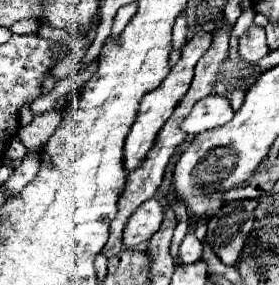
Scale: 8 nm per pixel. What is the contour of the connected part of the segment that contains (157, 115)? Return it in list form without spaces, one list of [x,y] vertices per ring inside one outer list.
[[[197,25],[193,39],[185,43],[183,53],[181,53],[181,59],[179,59],[179,63],[171,69],[171,73],[167,75],[167,79],[165,79],[153,93],[147,93],[147,95],[143,97],[141,107],[139,107],[139,113],[137,113],[137,119],[135,119],[135,123],[133,123],[133,127],[131,127],[129,135],[127,135],[127,141],[125,141],[123,167],[125,167],[127,173],[133,171],[133,169],[137,169],[137,167],[147,159],[149,151],[151,151],[153,145],[155,145],[155,139],[157,139],[159,131],[163,129],[163,125],[165,125],[167,119],[171,117],[173,109],[179,105],[181,97],[187,93],[187,89],[189,89],[189,85],[191,85],[191,79],[193,79],[193,69],[195,69],[197,61],[205,55],[205,51],[207,51],[209,45],[211,45],[211,35],[213,35],[213,33],[207,33],[207,31],[201,29],[201,25]]]

